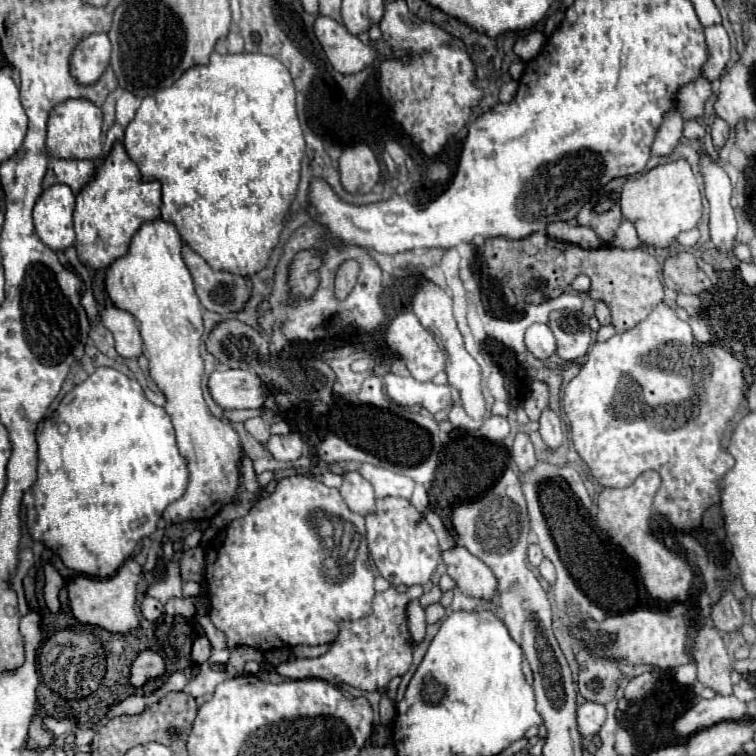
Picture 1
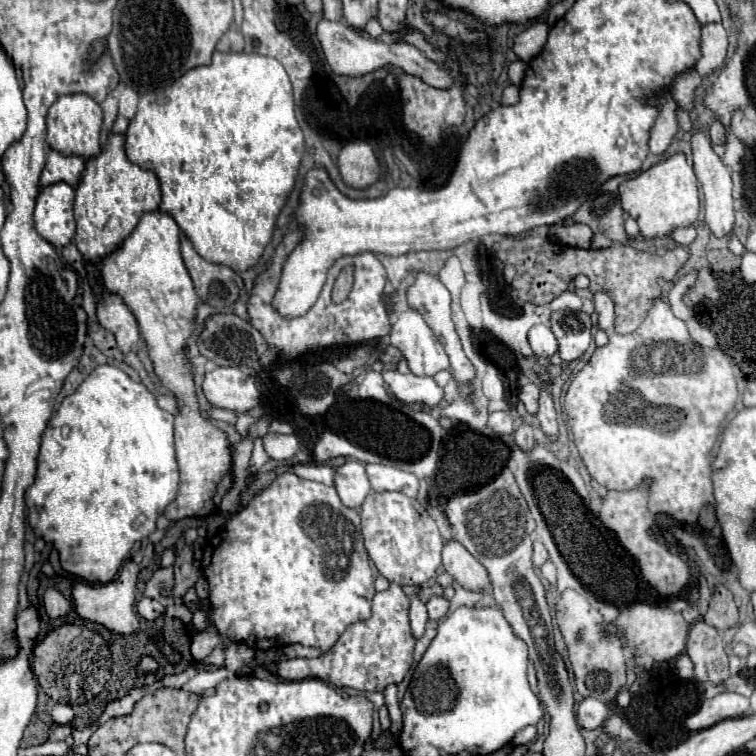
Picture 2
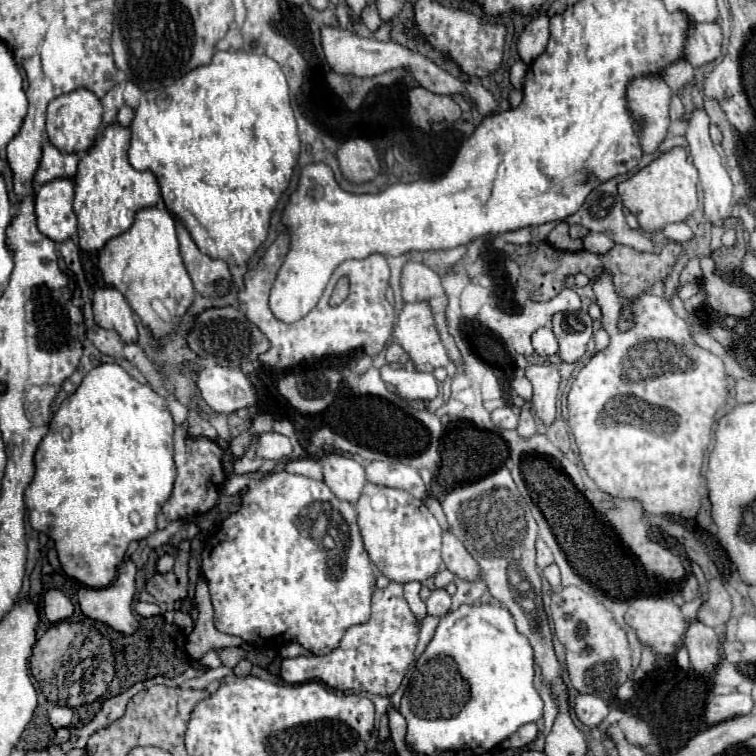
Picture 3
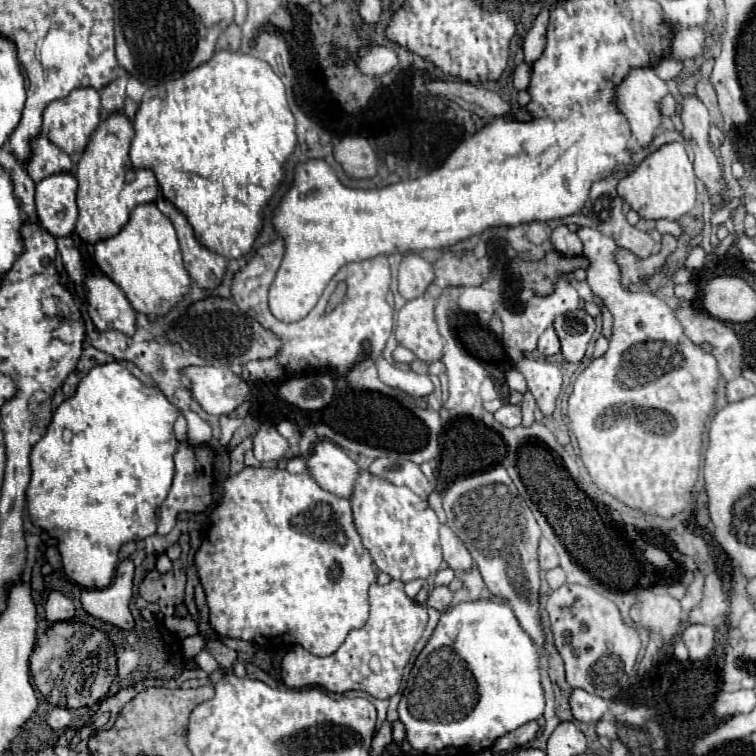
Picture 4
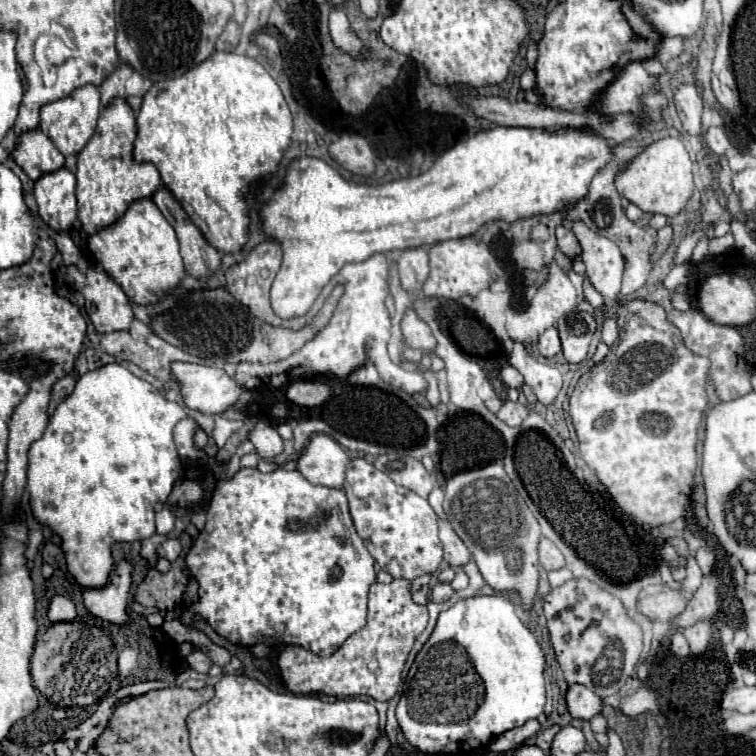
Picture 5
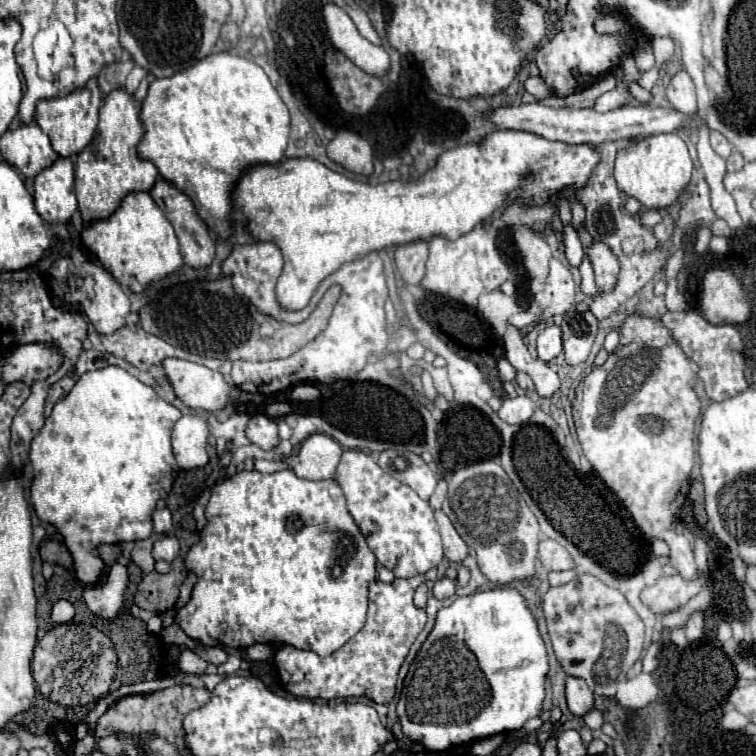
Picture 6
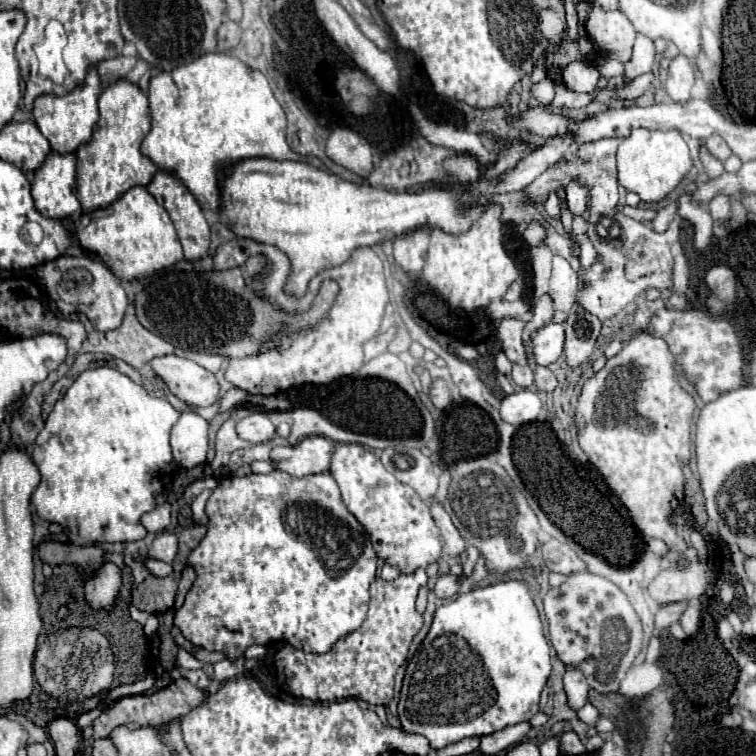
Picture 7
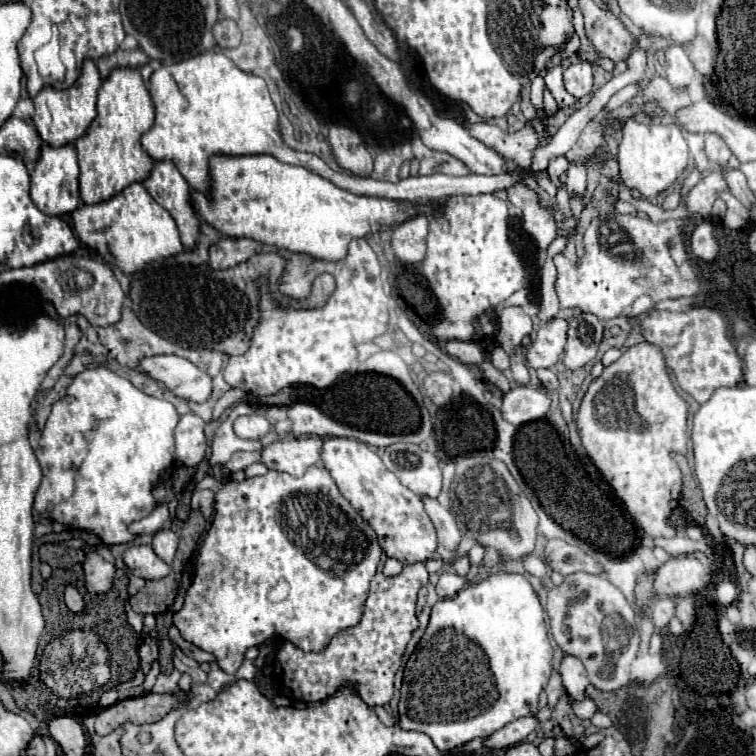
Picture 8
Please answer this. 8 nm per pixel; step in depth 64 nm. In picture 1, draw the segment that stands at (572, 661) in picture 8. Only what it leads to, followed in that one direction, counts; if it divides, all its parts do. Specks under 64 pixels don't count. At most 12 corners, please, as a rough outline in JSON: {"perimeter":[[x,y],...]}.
{"perimeter":[[598,702],[578,706],[578,730],[596,734],[606,720]]}

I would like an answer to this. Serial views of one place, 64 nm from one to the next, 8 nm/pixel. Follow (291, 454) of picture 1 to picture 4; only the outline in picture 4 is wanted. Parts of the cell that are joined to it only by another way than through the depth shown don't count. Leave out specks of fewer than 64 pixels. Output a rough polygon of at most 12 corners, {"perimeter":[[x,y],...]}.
{"perimeter":[[262,424],[254,440],[260,462],[280,460],[288,450],[286,438]]}

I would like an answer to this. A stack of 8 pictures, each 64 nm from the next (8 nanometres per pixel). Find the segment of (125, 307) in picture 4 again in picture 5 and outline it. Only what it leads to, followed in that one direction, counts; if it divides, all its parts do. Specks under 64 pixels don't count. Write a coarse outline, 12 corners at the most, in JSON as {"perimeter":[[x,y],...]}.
{"perimeter":[[60,266],[100,334],[128,330],[130,298],[102,270]]}

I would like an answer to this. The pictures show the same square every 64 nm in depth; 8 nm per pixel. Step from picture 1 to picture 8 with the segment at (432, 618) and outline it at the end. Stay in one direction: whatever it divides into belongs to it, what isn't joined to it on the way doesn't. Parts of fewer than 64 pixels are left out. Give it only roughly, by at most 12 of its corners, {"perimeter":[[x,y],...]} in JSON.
{"perimeter":[[442,574],[436,592],[452,598],[466,580],[458,574]]}

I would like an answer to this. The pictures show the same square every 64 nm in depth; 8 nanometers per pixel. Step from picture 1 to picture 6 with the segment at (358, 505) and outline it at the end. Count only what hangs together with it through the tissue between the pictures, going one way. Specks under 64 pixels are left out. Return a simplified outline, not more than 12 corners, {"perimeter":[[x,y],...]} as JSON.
{"perimeter":[[312,434],[282,462],[298,478],[334,478],[342,446]]}

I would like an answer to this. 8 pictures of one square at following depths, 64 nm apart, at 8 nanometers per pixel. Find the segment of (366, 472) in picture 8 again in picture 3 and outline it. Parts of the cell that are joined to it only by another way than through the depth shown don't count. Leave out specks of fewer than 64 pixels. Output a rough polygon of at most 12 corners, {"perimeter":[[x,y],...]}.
{"perimeter":[[366,482],[354,508],[388,580],[440,570],[442,528],[420,498]]}

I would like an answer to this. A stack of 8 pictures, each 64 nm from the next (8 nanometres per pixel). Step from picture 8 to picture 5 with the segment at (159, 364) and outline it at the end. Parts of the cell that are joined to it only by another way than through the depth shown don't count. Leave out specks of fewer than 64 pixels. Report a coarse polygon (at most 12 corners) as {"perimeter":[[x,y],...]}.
{"perimeter":[[172,362],[186,408],[222,414],[244,392],[220,368]]}

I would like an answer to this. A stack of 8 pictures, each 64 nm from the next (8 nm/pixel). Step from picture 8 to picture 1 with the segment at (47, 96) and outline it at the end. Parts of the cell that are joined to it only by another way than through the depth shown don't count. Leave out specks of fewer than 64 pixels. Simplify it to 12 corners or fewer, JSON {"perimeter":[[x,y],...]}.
{"perimeter":[[86,98],[56,104],[48,152],[102,156],[102,110]]}

